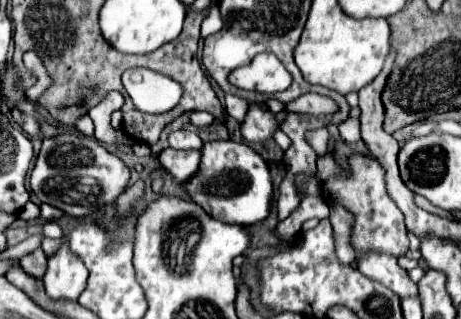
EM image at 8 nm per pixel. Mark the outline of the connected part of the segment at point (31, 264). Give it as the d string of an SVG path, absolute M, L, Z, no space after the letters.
M36 249L20 259L20 267L32 277L42 277L46 271L46 255L42 249Z

